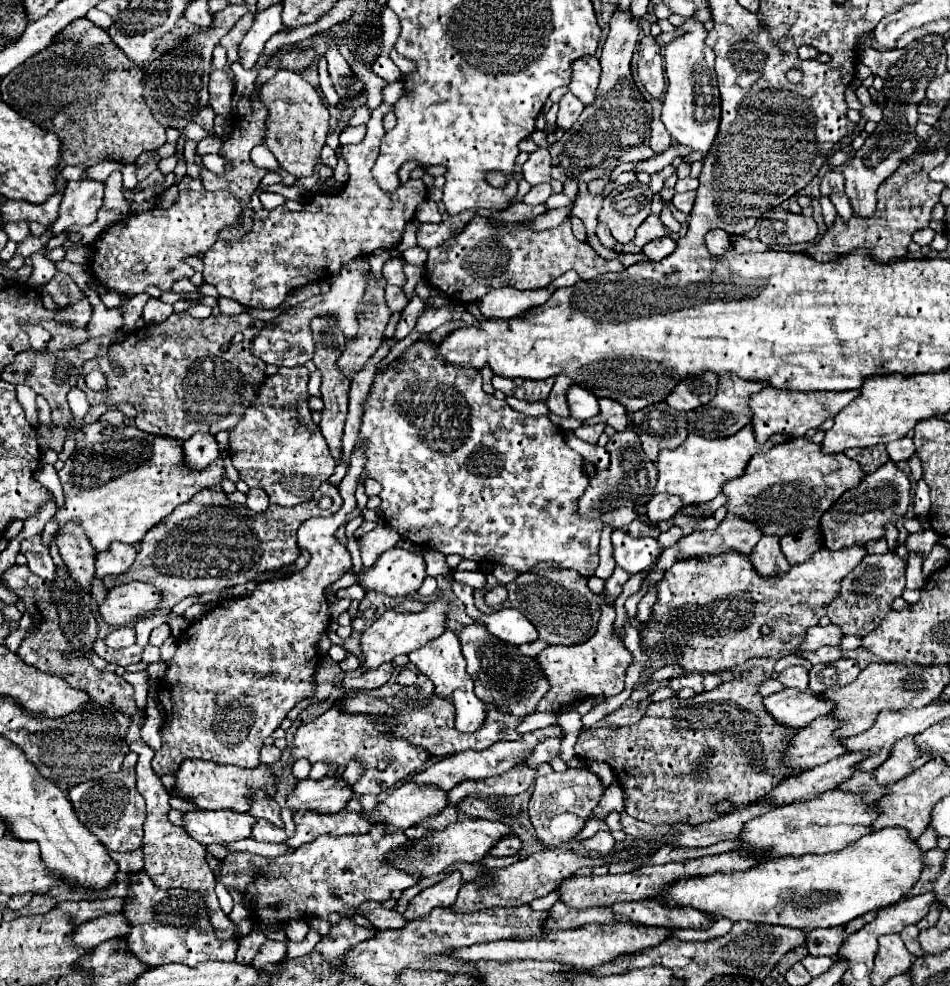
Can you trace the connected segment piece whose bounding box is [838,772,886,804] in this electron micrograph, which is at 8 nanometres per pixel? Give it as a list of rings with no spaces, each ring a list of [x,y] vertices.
[[[856,772],[850,780],[846,780],[846,784],[838,784],[838,790],[858,794],[868,804],[876,802],[880,796],[886,794],[886,788],[878,786],[870,772]]]

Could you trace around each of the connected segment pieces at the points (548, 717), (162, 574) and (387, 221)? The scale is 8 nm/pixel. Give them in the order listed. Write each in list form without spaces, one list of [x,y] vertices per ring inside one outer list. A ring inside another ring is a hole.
[[[536,712],[521,722],[521,733],[532,732],[557,723],[557,714]]]
[[[324,482],[312,496],[312,500],[308,502],[302,502],[294,508],[278,508],[278,506],[268,506],[268,510],[264,510],[262,514],[250,510],[248,506],[244,504],[234,504],[228,500],[226,492],[222,490],[214,490],[214,488],[208,488],[208,490],[202,490],[198,494],[194,494],[186,504],[178,506],[166,520],[162,520],[160,524],[156,524],[142,540],[140,544],[140,550],[138,550],[138,556],[132,564],[132,568],[128,572],[124,572],[122,576],[104,576],[104,586],[106,588],[114,588],[114,586],[120,586],[120,584],[126,584],[126,582],[148,582],[152,586],[156,586],[160,592],[162,592],[162,600],[158,604],[158,610],[164,610],[164,608],[174,608],[180,600],[188,598],[188,596],[198,596],[198,594],[206,594],[206,592],[220,592],[220,590],[226,590],[230,586],[236,586],[236,584],[244,584],[248,580],[254,580],[258,574],[264,574],[264,572],[270,572],[270,570],[280,570],[282,566],[288,566],[288,564],[294,564],[300,556],[300,548],[296,544],[296,530],[298,526],[312,518],[312,516],[332,516],[334,512],[338,512],[343,504],[342,498],[338,488],[330,482]],[[320,496],[330,496],[334,500],[332,508],[322,512],[316,504],[320,500]],[[230,530],[244,530],[242,538],[246,540],[246,548],[244,544],[240,546],[228,546],[224,542],[224,536],[228,536]]]
[[[388,104],[378,106],[366,124],[364,140],[360,144],[342,146],[344,160],[348,162],[350,178],[342,186],[342,190],[338,190],[338,194],[328,194],[328,192],[312,194],[312,200],[306,200],[302,204],[302,210],[298,210],[298,212],[290,212],[284,206],[272,210],[261,208],[255,212],[254,226],[248,234],[244,234],[238,240],[216,240],[214,246],[208,248],[208,252],[204,254],[204,272],[202,272],[204,282],[216,286],[220,296],[232,298],[244,306],[274,310],[292,292],[296,292],[298,288],[306,286],[312,280],[320,280],[322,274],[326,274],[326,278],[332,278],[332,274],[336,274],[346,262],[350,262],[358,256],[368,256],[378,248],[384,248],[384,250],[394,248],[402,238],[404,226],[410,222],[410,218],[414,218],[416,206],[422,200],[426,200],[428,194],[426,194],[426,186],[422,180],[408,180],[392,194],[386,194],[380,190],[380,186],[372,178],[370,170],[372,170],[376,156],[378,156],[380,138],[384,136],[382,118],[390,110],[392,108]]]

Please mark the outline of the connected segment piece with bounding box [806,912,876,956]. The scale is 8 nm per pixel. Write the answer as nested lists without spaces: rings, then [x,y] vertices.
[[[868,912],[866,916],[858,916],[858,920],[850,920],[850,924],[842,924],[842,928],[818,928],[810,930],[806,936],[808,952],[814,956],[836,956],[842,942],[856,930],[860,930],[864,924],[872,922],[876,918],[876,912]]]

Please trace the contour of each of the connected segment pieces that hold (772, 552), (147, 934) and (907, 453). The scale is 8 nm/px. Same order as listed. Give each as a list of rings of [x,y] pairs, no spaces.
[[[762,536],[760,544],[754,546],[750,558],[754,560],[754,568],[758,566],[758,574],[764,576],[774,576],[774,572],[782,574],[782,570],[790,570],[790,562],[786,560],[786,556],[782,556],[780,538],[776,536]]]
[[[146,870],[134,872],[128,878],[128,894],[124,904],[124,916],[130,920],[130,934],[128,934],[128,948],[140,958],[142,964],[154,968],[166,962],[182,962],[186,966],[196,966],[204,960],[220,960],[220,962],[232,962],[236,956],[236,940],[218,940],[216,930],[208,916],[208,906],[204,898],[198,892],[186,892],[184,888],[178,888],[178,892],[162,892],[156,884],[152,884],[150,876],[146,876]]]
[[[906,436],[906,438],[902,438],[900,442],[888,444],[886,450],[888,450],[888,456],[890,456],[894,462],[908,460],[908,458],[914,454],[914,442],[912,442],[912,438]]]

